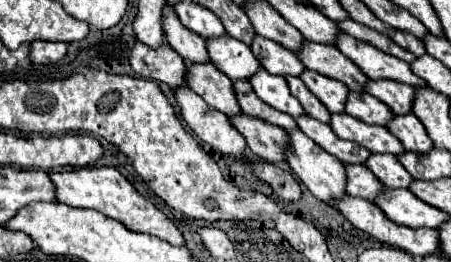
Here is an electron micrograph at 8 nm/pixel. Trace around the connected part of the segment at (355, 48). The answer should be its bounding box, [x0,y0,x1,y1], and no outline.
[335,34,423,86]

